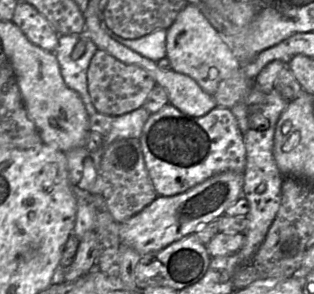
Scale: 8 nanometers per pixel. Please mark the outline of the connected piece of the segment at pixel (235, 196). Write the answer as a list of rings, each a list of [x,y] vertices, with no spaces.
[[[226,171],[211,176],[183,193],[168,197],[158,196],[143,210],[120,223],[121,243],[141,256],[159,251],[225,215],[226,210],[242,197],[243,185],[242,173]]]

